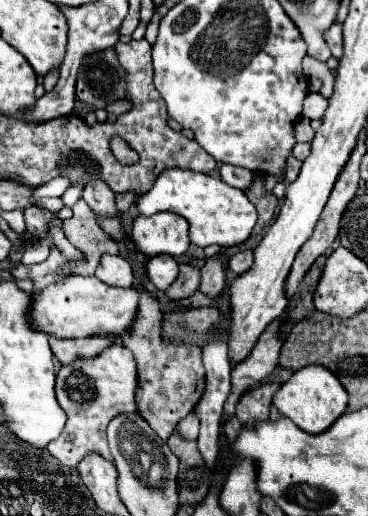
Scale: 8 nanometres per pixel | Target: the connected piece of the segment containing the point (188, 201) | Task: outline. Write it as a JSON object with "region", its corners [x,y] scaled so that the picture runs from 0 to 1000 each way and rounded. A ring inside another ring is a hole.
{"region":[[[448,328],[421,347],[416,362],[372,386],[372,405],[394,421],[410,421],[438,409],[465,409],[503,421],[519,444],[519,471],[541,479],[649,475],[682,455],[698,432],[698,409],[655,366],[617,359],[595,343],[546,339],[514,328]]]}

